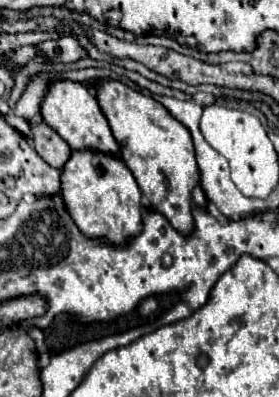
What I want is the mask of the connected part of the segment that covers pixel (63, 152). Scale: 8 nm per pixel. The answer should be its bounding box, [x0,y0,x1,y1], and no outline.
[31,123,71,169]

